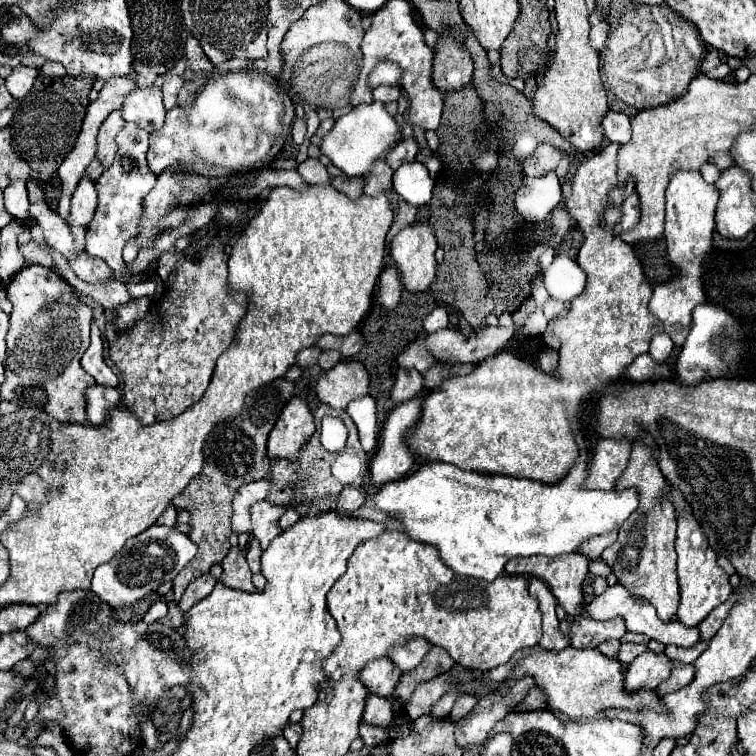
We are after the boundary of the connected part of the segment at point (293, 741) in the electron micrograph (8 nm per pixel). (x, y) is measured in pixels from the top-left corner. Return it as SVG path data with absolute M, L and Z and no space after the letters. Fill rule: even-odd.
M288 723L288 727L284 727L282 735L288 739L288 743L292 747L296 747L298 741L300 741L300 737L302 737L302 725L300 723Z

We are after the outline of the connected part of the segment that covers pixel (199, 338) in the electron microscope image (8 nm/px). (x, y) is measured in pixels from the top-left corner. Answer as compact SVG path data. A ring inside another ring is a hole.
M202 239L198 245L188 245L184 251L166 251L166 255L160 255L158 275L162 281L168 281L170 273L174 273L174 283L168 283L166 295L152 305L150 313L136 323L136 327L118 333L116 341L110 343L110 359L124 379L124 405L144 425L168 421L196 403L210 383L218 355L236 335L236 325L244 317L248 301L244 293L228 291L226 259L228 257L216 239Z

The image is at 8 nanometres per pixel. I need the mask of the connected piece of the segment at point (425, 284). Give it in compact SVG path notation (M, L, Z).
M428 223L404 227L390 245L390 255L408 291L426 291L436 277L436 237Z

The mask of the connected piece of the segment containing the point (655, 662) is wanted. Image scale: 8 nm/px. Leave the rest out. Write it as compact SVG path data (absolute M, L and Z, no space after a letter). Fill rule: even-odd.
M644 651L626 667L626 689L656 689L670 677L672 661L664 653Z

